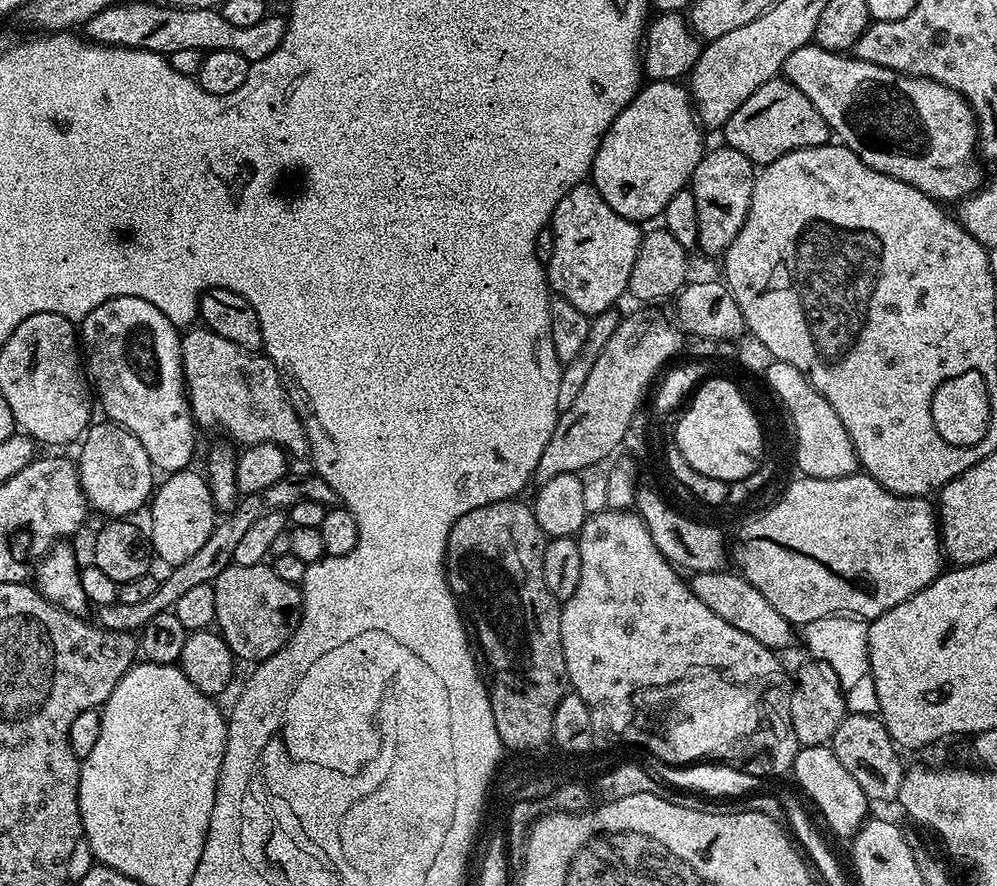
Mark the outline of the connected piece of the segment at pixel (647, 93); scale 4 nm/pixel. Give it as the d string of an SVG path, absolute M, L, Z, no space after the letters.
M653 80L645 83L640 91L636 93L635 98L622 110L622 114L618 114L618 118L614 118L614 122L610 126L610 130L606 130L603 142L598 146L598 154L594 154L594 162L590 173L590 183L598 190L598 194L602 194L602 198L606 198L606 204L610 206L610 210L614 210L614 214L622 214L622 218L627 220L635 220L637 222L645 222L644 220L652 220L661 215L666 206L666 202L670 202L670 198L674 198L674 194L685 191L689 187L694 170L698 166L698 162L703 158L706 151L706 143L704 144L705 133L702 131L701 125L698 123L697 113L694 111L694 100L690 95L687 87L683 88L683 83L675 80Z

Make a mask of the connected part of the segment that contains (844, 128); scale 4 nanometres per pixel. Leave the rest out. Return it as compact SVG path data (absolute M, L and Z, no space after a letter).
M815 42L794 50L794 54L786 58L782 76L798 90L802 90L802 94L806 94L810 102L814 102L814 110L822 114L835 139L854 154L858 154L858 158L862 158L866 166L914 186L937 202L959 202L981 187L980 164L976 161L976 115L972 113L964 96L950 90L950 86L942 86L942 82L934 82L921 76L907 76L874 62L857 60L848 54L832 52L830 49L820 48Z

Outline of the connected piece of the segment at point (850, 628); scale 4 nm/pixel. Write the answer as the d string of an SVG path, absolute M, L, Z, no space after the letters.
M847 614L838 616L823 616L814 622L803 625L804 644L808 647L808 652L813 661L819 662L835 676L840 687L848 690L845 693L845 711L856 714L877 715L880 707L878 706L878 694L874 687L873 676L868 666L868 624L863 619Z

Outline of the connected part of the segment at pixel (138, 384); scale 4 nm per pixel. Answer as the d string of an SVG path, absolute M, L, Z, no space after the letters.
M119 296L102 302L79 325L78 340L82 345L82 356L86 361L86 372L94 385L98 404L104 407L109 421L134 434L142 442L142 450L150 458L153 469L171 474L185 471L196 452L196 421L188 405L188 394L184 386L184 367L180 353L181 333L175 324L158 310L137 296Z

